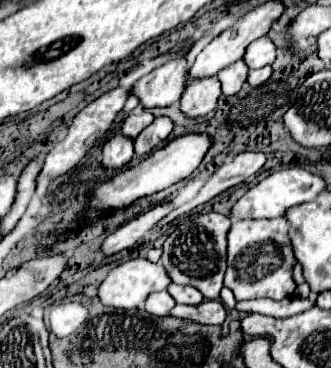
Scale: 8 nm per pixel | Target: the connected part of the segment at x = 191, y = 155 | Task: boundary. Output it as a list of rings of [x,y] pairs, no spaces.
[[[190,133],[190,135],[176,137],[166,147],[162,147],[156,153],[152,153],[150,157],[142,159],[140,165],[134,165],[134,167],[130,167],[130,169],[114,175],[112,179],[96,185],[90,191],[90,207],[88,207],[88,215],[86,217],[94,221],[100,215],[108,213],[110,209],[124,209],[124,207],[132,205],[136,199],[140,199],[140,197],[144,197],[148,193],[152,195],[156,191],[162,191],[162,189],[170,187],[176,181],[182,181],[182,179],[190,177],[192,171],[200,165],[202,157],[206,155],[210,143],[212,143],[212,139],[208,135],[202,135],[202,133]]]

